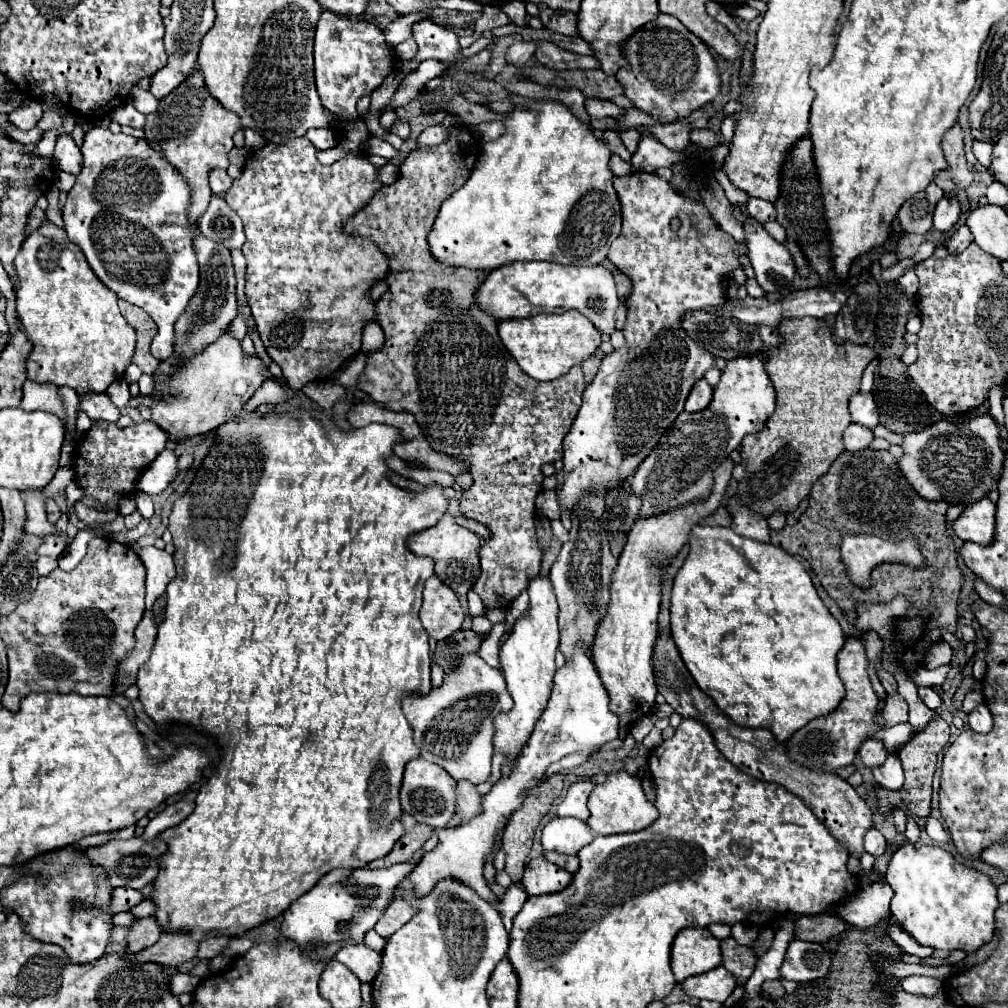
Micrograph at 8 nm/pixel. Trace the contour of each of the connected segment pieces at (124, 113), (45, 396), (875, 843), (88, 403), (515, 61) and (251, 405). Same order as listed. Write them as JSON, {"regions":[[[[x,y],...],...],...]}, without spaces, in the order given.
{"regions":[[[[130,103],[114,109],[110,113],[110,119],[116,121],[116,123],[120,123],[120,125],[134,127],[134,129],[144,129],[144,125],[146,125],[146,115],[140,113],[140,111],[136,111]]],[[[26,381],[22,391],[24,391],[24,399],[22,399],[22,403],[20,403],[22,409],[26,409],[26,411],[36,411],[36,409],[48,411],[48,413],[58,415],[58,417],[66,423],[64,407],[60,405],[58,387],[56,387],[56,385],[42,385],[42,383]]],[[[870,829],[866,835],[864,835],[864,847],[866,847],[866,851],[870,853],[870,855],[874,855],[874,857],[878,857],[878,855],[882,855],[884,851],[886,851],[886,839],[884,839],[884,835],[878,831],[878,829]]],[[[84,393],[80,397],[80,409],[92,419],[92,421],[118,421],[120,409],[112,403],[108,393]]],[[[518,41],[514,45],[508,47],[506,51],[506,63],[508,65],[514,65],[516,69],[524,67],[526,61],[532,57],[534,53],[534,43],[526,43],[526,41]]],[[[268,379],[264,381],[264,385],[252,395],[252,399],[248,401],[248,409],[256,409],[258,405],[262,403],[272,403],[272,405],[278,405],[278,403],[284,403],[284,401],[290,401],[296,397],[296,391],[288,389],[288,387],[282,387],[280,383],[276,383],[274,379]]]]}

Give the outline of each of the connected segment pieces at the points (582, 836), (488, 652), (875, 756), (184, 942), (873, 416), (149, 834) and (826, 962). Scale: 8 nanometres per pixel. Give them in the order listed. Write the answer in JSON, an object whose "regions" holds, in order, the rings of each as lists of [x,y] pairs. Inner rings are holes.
{"regions":[[[[554,817],[542,829],[542,847],[544,851],[556,851],[564,855],[576,855],[580,847],[588,845],[594,839],[590,827],[578,819]]],[[[505,622],[497,623],[492,626],[491,632],[480,646],[479,655],[486,663],[502,671],[499,660],[499,649],[501,638],[505,633]]],[[[868,739],[868,741],[862,743],[858,755],[860,755],[860,761],[864,763],[864,767],[874,769],[874,767],[880,767],[880,765],[886,761],[888,751],[884,749],[884,745],[882,745],[880,741],[872,741],[872,739]]],[[[168,931],[168,933],[162,933],[160,939],[152,947],[136,953],[136,959],[176,967],[186,961],[192,961],[196,953],[198,953],[198,941],[190,939],[188,933]]],[[[856,393],[850,399],[850,415],[854,423],[864,425],[866,429],[874,429],[878,425],[878,411],[876,411],[876,403],[872,395]]],[[[186,791],[184,797],[178,803],[168,805],[154,819],[150,819],[150,823],[146,825],[142,837],[144,839],[152,839],[158,833],[162,833],[164,829],[170,829],[170,827],[176,827],[178,823],[182,823],[194,811],[194,805],[196,805],[194,799],[196,799],[196,791]]],[[[794,939],[788,945],[780,973],[784,979],[796,983],[808,983],[828,975],[832,965],[830,953],[820,943],[808,943]]]]}

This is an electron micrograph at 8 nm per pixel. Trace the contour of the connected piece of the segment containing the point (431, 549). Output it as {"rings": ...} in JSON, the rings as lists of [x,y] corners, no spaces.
{"rings":[[[448,513],[434,527],[416,533],[414,537],[408,539],[408,547],[412,549],[412,553],[434,559],[438,579],[448,587],[452,587],[458,595],[466,595],[480,577],[480,557],[478,557],[480,545],[482,545],[480,537],[474,531],[458,525],[456,519]]]}

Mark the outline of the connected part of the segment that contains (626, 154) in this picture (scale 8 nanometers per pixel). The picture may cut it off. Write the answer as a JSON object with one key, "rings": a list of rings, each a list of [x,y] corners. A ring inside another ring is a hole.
{"rings":[[[605,130],[602,134],[599,135],[605,141],[608,141],[608,145],[610,145],[610,149],[612,149],[612,153],[616,153],[616,155],[620,155],[624,161],[630,161],[630,151],[624,147],[624,143],[622,143],[622,139],[620,139],[620,135],[616,133],[615,130]]]}

